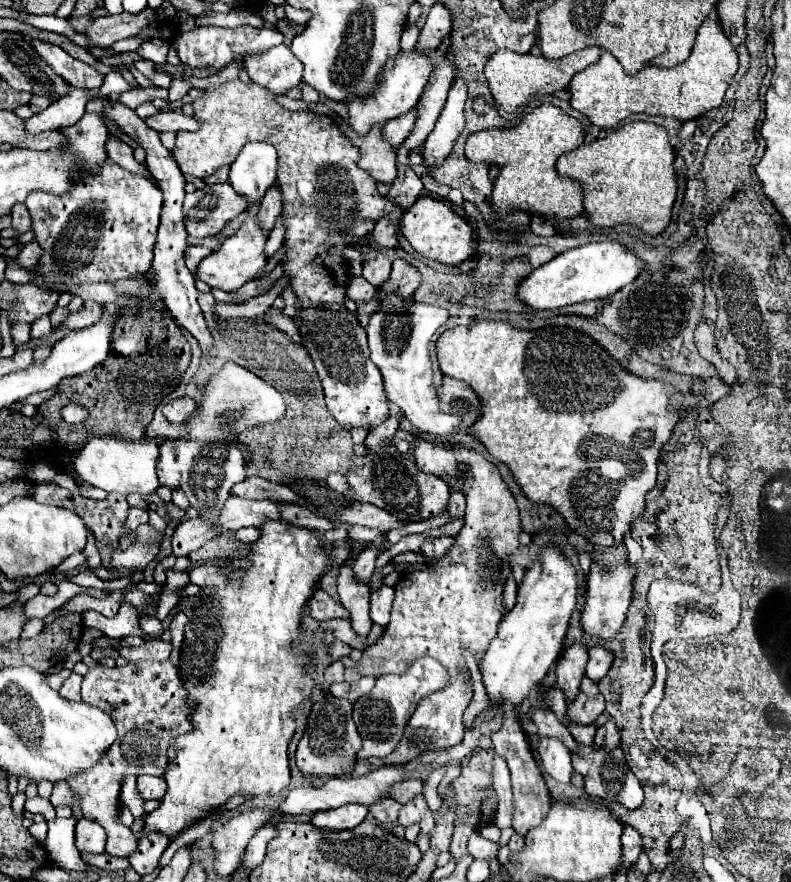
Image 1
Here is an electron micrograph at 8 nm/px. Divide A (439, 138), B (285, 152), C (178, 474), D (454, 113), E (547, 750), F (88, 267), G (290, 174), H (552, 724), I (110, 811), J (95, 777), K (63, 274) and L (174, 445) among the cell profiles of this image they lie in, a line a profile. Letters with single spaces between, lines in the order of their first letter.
A D
B G
C L
E
F K
H
I J

